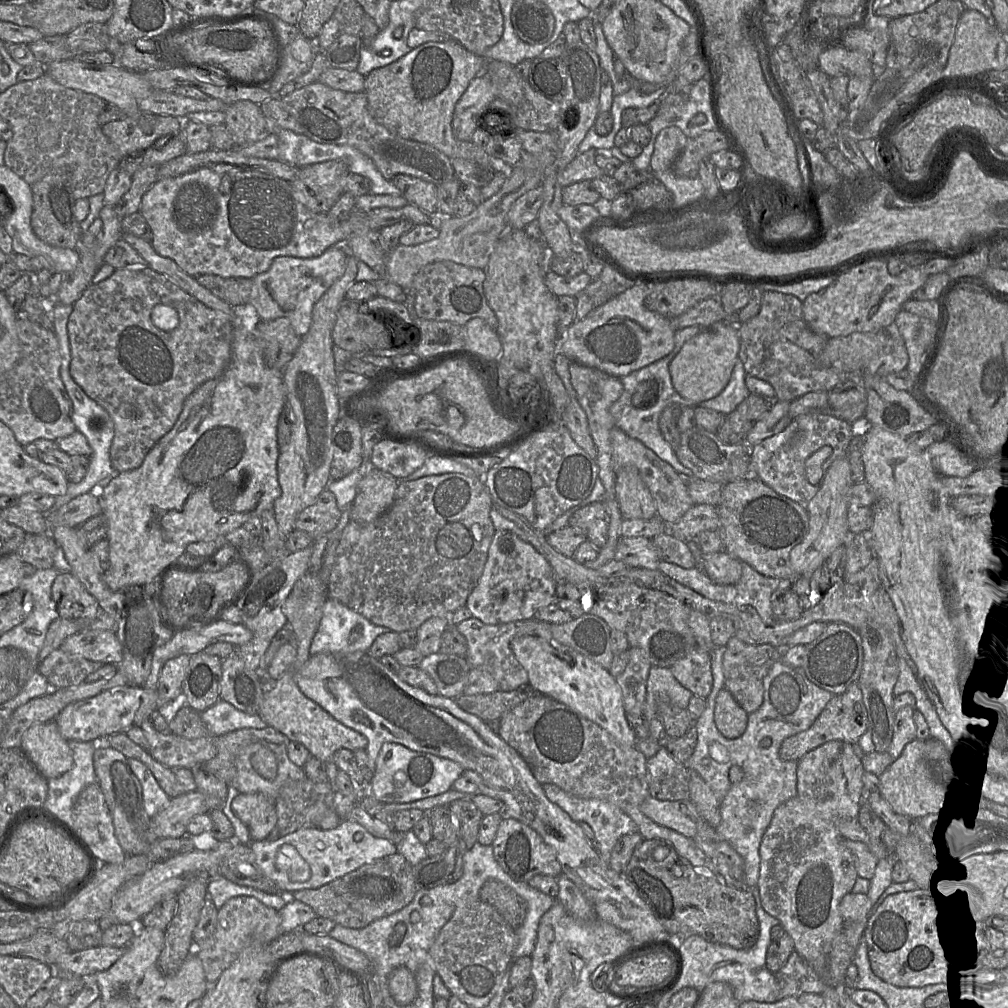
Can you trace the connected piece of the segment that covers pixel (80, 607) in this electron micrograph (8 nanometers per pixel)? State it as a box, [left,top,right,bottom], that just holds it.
[52,572,104,630]

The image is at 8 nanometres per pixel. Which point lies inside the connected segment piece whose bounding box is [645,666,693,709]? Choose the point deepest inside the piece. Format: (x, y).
(660, 682)

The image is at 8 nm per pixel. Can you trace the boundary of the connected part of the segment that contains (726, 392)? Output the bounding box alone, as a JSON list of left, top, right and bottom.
[700,358,750,415]

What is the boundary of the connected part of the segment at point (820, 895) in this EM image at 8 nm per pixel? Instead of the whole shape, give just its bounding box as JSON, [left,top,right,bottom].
[757,741,865,983]

